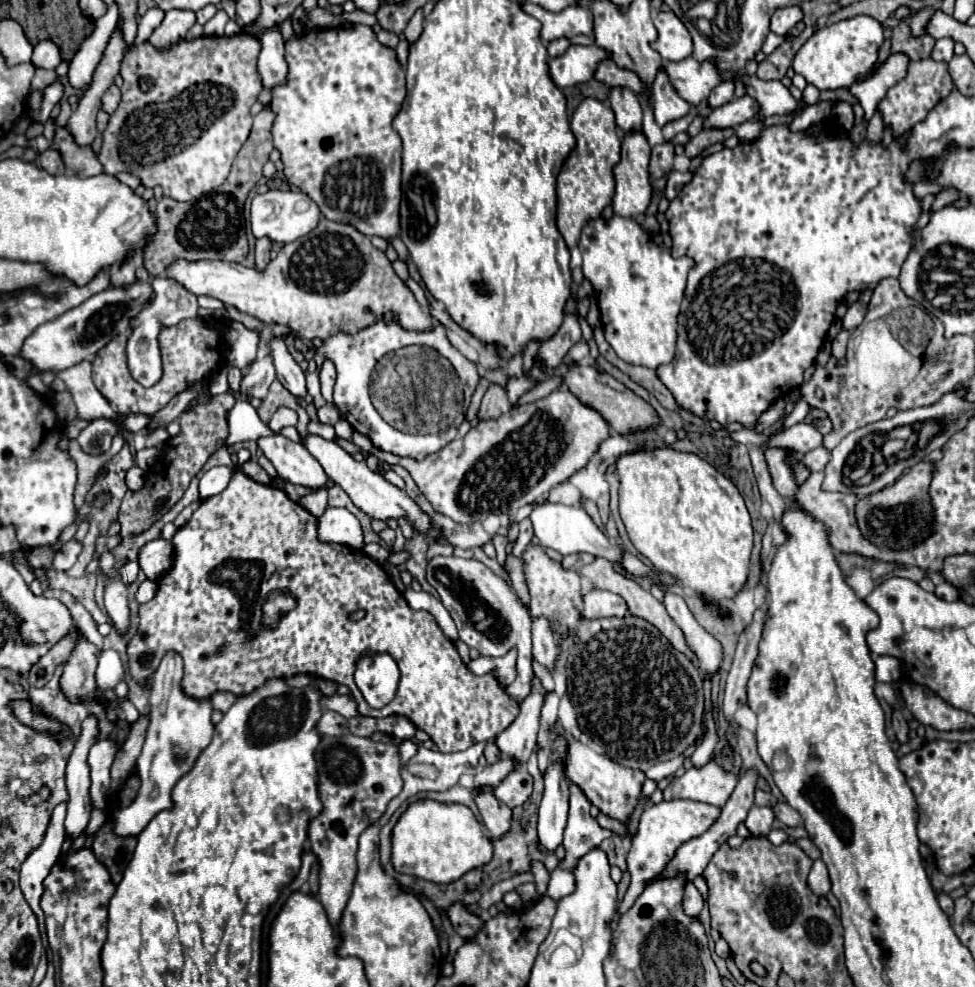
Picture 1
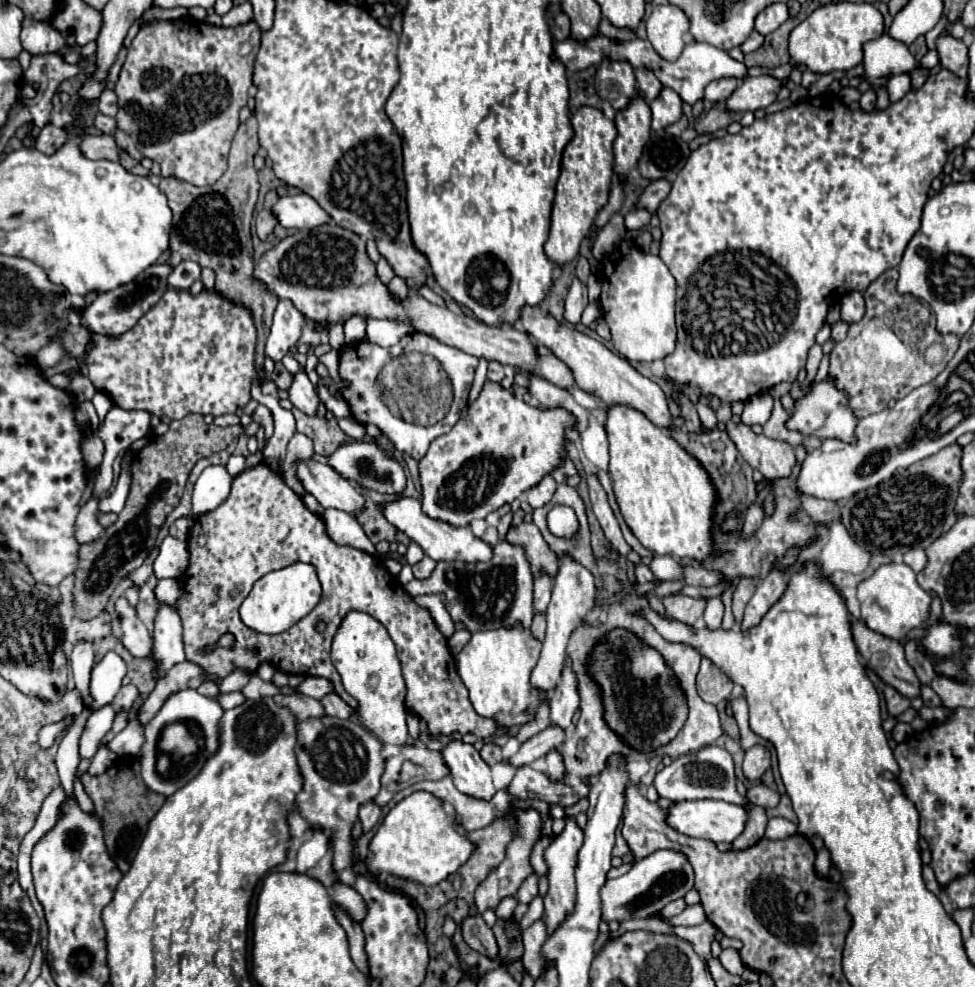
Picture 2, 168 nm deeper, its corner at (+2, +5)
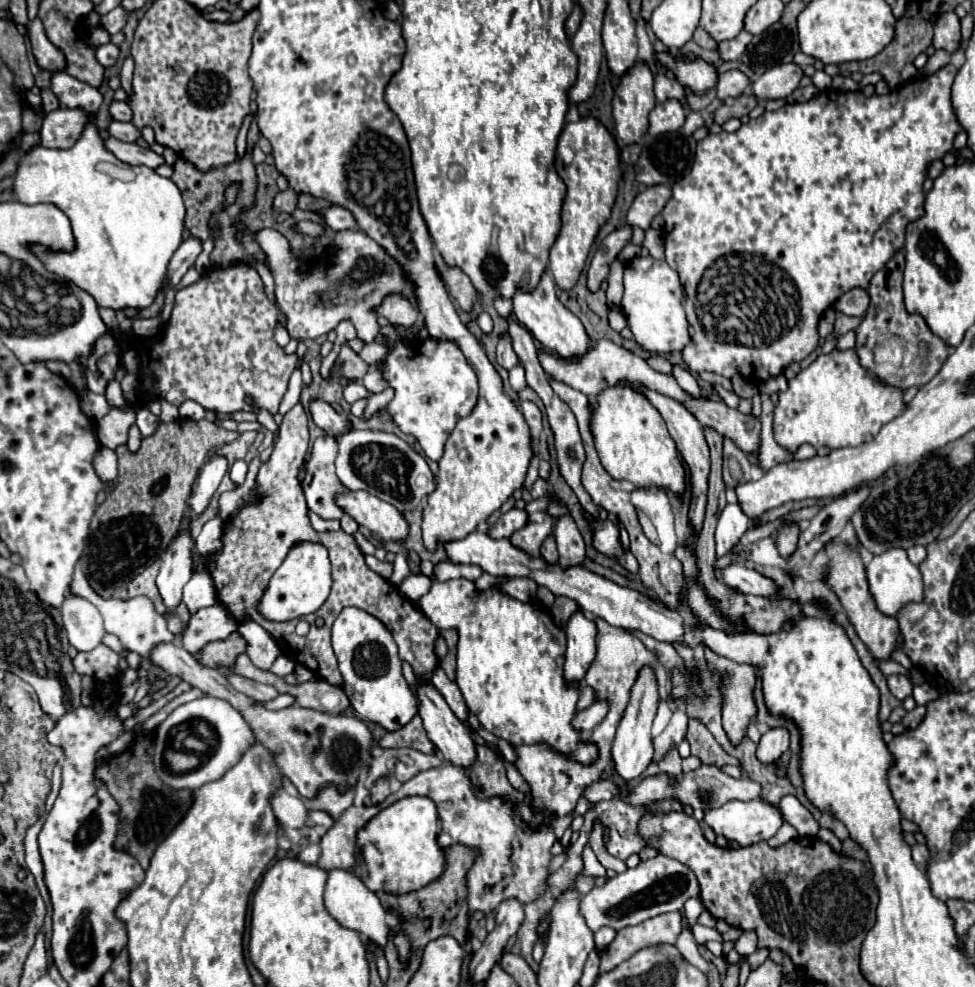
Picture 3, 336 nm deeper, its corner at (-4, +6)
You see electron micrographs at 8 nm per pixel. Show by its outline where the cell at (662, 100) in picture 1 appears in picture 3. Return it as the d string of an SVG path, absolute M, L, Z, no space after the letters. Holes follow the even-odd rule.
M667 100L657 104L649 114L649 134L659 136L667 132L675 132L685 122L685 108L679 100Z

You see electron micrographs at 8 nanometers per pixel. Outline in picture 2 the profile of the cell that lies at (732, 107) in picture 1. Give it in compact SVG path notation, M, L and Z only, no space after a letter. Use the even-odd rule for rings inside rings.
M759 75L759 77L747 77L741 81L741 85L733 91L733 95L727 99L725 107L729 111L757 111L769 107L777 93L781 91L783 81L771 75Z

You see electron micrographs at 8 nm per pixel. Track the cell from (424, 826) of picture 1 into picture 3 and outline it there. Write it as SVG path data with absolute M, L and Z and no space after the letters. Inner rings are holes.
M407 796L397 800L389 808L381 810L363 830L357 834L357 850L365 868L355 868L355 874L363 884L373 890L385 890L391 894L405 894L439 880L447 868L445 848L437 842L439 816L435 802L427 796Z

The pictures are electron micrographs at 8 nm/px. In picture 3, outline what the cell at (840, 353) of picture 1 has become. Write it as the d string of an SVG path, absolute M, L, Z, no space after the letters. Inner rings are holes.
M839 314L837 320L835 320L835 334L837 336L843 336L847 334L849 330L855 330L859 326L861 318L851 318L851 316L845 316L845 314Z

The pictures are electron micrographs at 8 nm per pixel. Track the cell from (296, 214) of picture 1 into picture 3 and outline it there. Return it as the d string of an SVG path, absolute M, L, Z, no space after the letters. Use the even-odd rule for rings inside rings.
M329 206L325 210L319 210L317 214L323 218L325 226L329 226L335 232L347 230L347 228L351 228L351 230L357 228L355 226L355 218L351 218L351 212L349 210L343 210L341 206Z

